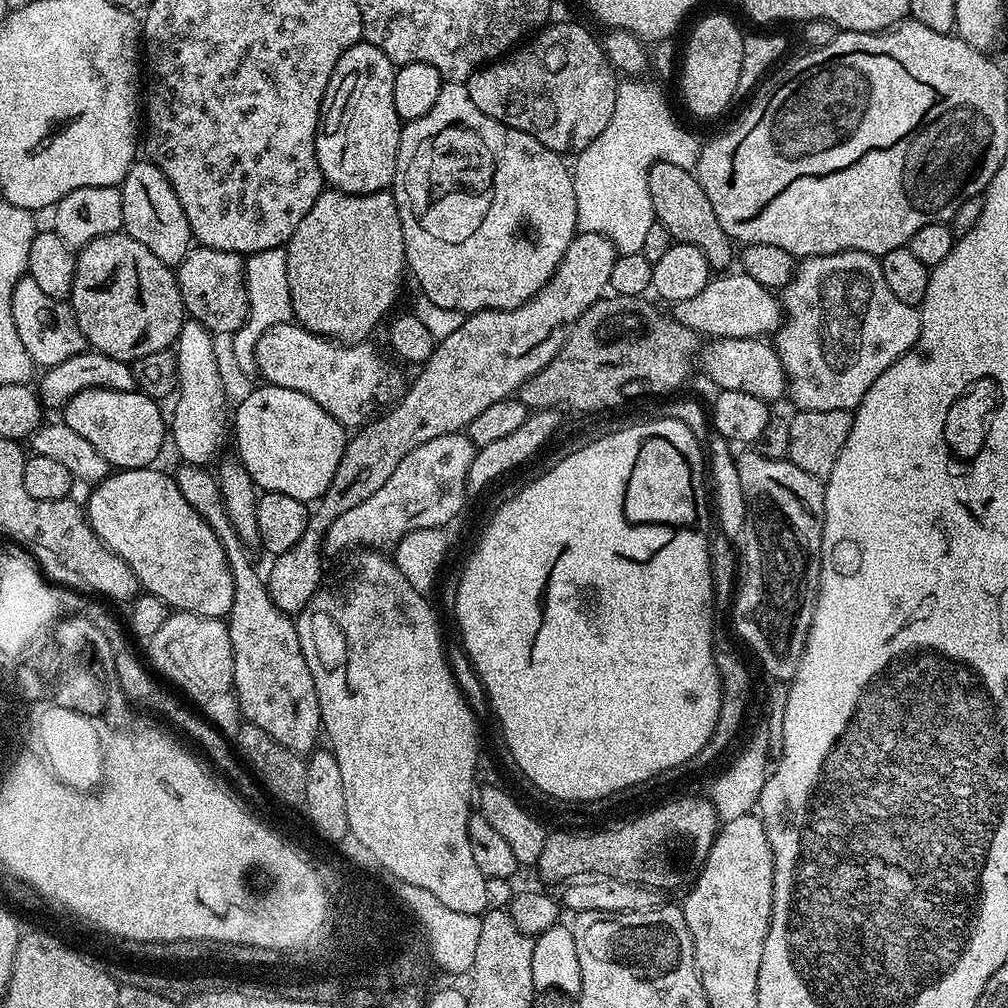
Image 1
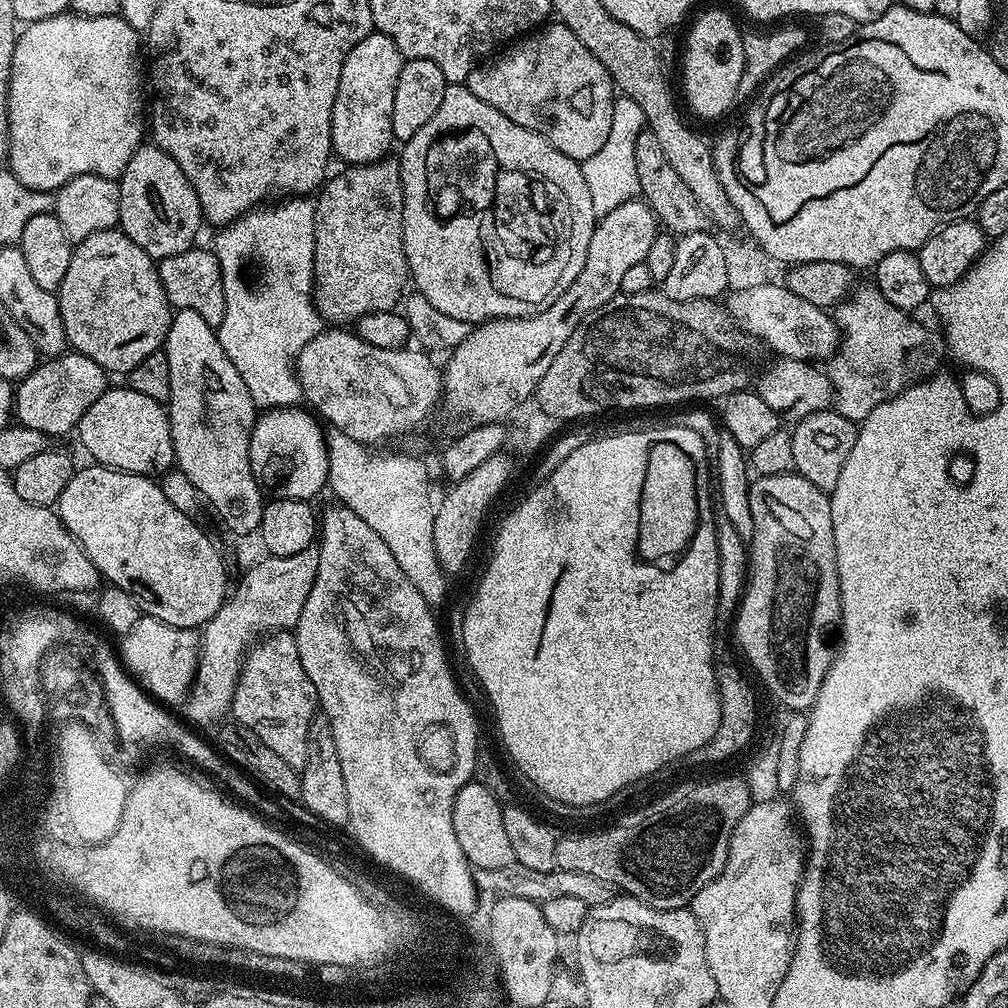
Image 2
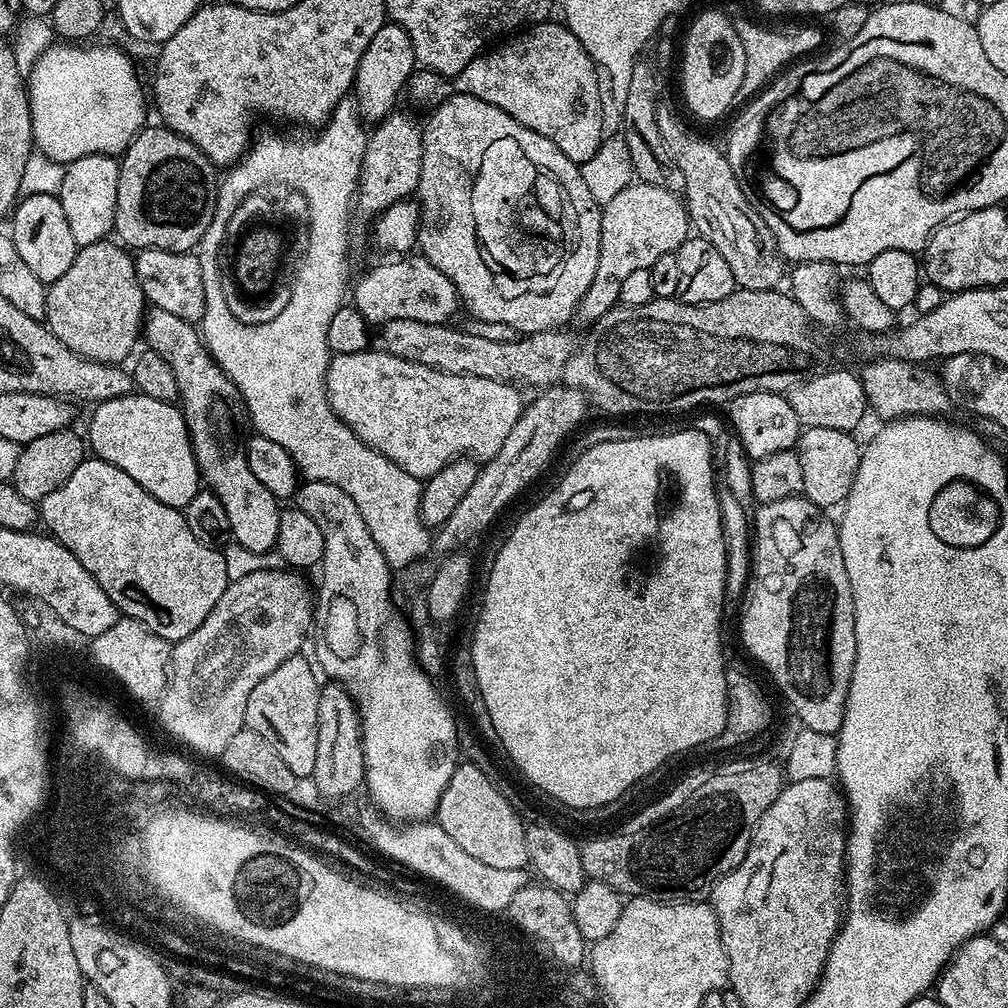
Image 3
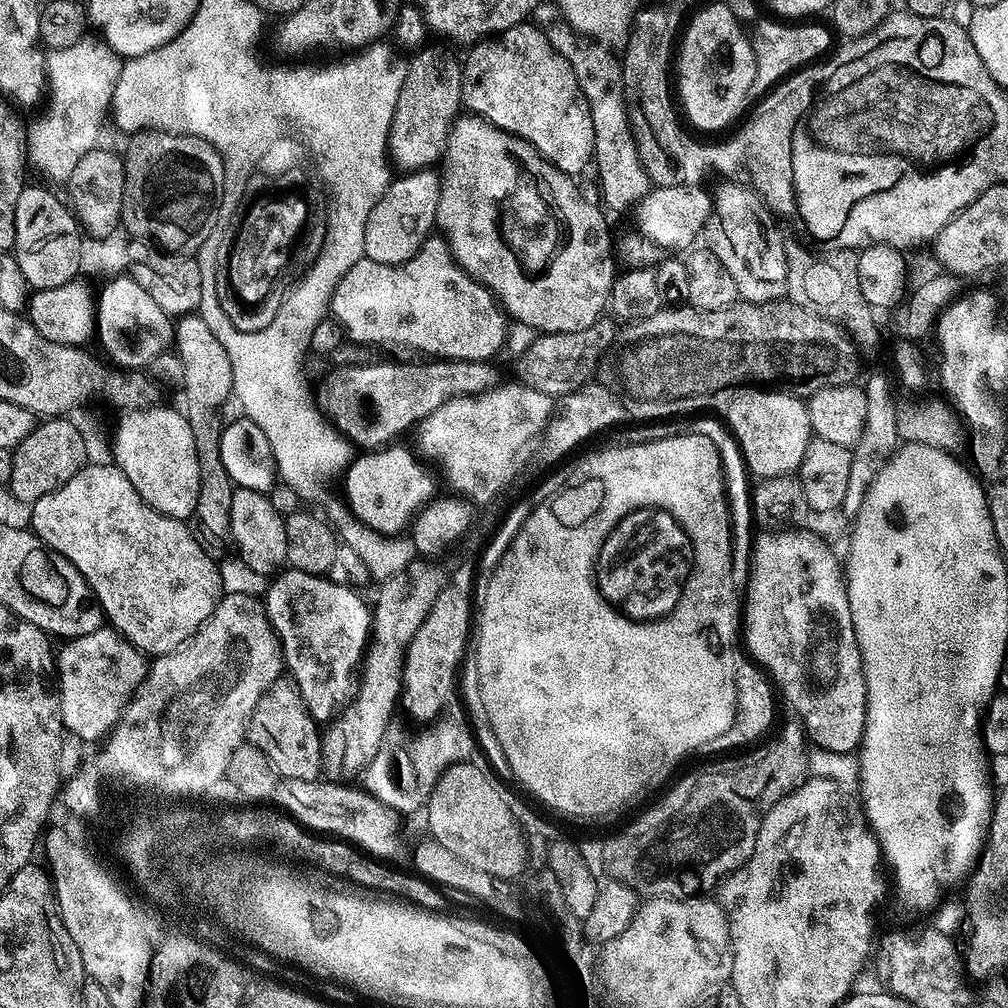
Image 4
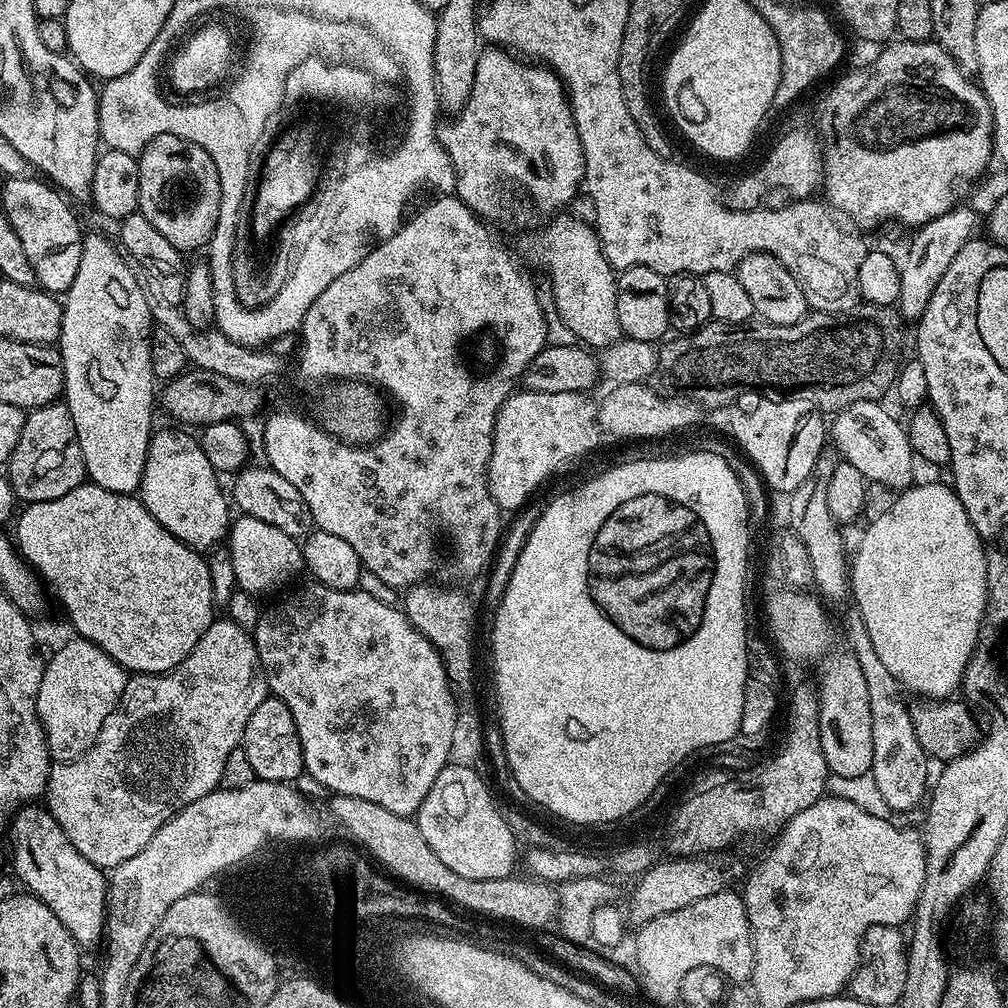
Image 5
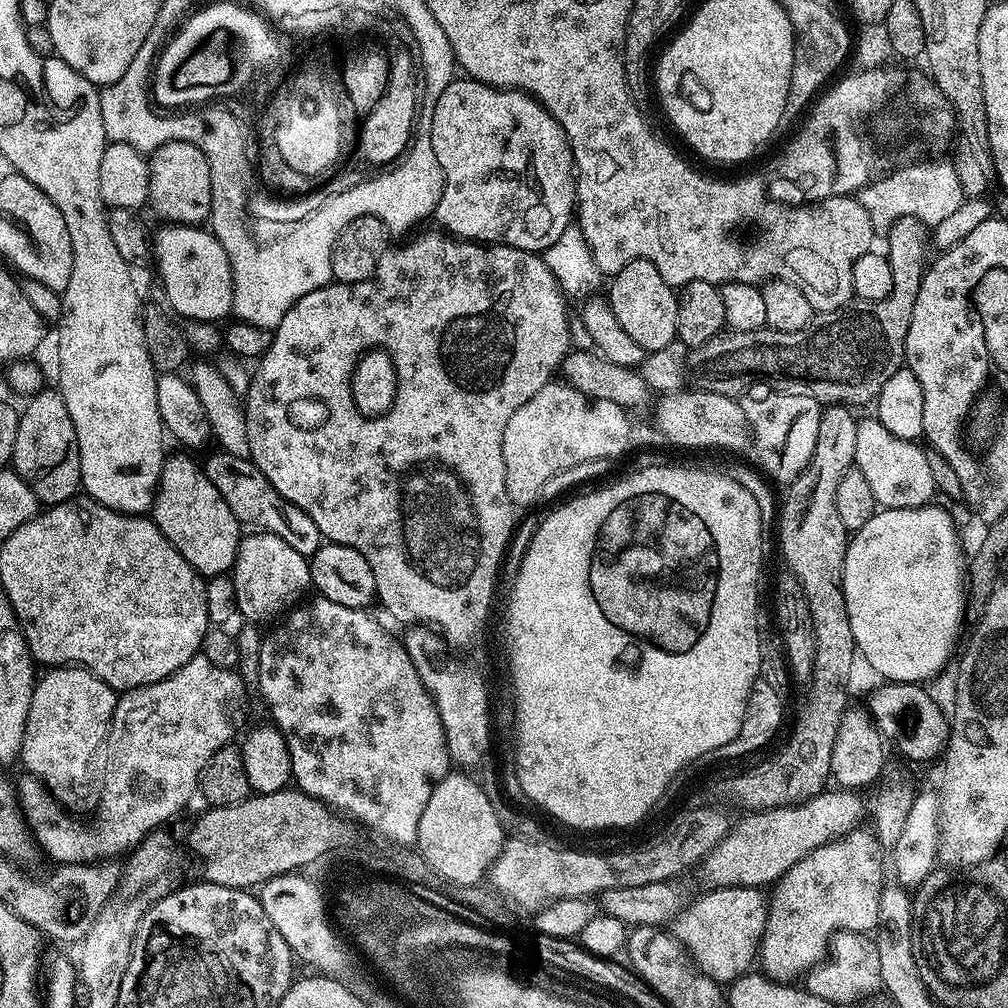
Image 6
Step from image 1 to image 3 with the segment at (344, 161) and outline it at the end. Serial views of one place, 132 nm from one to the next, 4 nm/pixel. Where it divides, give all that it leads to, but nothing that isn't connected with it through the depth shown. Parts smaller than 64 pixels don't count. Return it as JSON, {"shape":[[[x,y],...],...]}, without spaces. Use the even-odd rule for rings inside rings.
{"shape":[[[386,22],[370,38],[370,46],[366,46],[366,54],[362,54],[362,62],[358,62],[354,100],[365,121],[379,122],[397,107],[396,99],[405,91],[408,80],[418,68],[414,46],[410,42],[410,34],[402,30],[402,26]]]}

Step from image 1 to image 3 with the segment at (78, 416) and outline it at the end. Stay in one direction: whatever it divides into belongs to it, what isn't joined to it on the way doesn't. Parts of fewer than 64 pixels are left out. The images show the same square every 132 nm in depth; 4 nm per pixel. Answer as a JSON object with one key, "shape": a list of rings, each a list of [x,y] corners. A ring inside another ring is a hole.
{"shape":[[[129,394],[110,398],[106,402],[95,405],[91,409],[92,417],[88,420],[86,444],[91,455],[97,460],[105,460],[118,470],[130,474],[142,490],[154,494],[166,506],[183,510],[202,489],[202,473],[196,465],[196,449],[192,447],[192,436],[188,433],[188,424],[184,421],[184,413],[176,404],[158,402],[154,398],[146,398],[139,394]]]}

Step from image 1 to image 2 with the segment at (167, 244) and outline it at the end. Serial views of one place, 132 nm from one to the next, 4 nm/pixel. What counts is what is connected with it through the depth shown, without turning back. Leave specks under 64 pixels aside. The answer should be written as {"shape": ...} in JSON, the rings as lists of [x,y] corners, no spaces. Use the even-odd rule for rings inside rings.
{"shape":[[[151,142],[141,143],[118,178],[120,185],[120,231],[132,239],[153,260],[182,254],[197,243],[202,217],[198,194],[182,174],[182,166]]]}

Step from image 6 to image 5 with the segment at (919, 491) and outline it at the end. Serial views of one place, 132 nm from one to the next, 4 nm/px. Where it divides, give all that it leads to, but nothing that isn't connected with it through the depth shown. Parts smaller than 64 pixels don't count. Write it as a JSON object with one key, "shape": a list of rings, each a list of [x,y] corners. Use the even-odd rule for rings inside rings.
{"shape":[[[863,400],[835,413],[830,420],[831,443],[832,440],[836,443],[835,451],[842,457],[843,463],[857,468],[873,485],[884,490],[911,488],[914,483],[914,457],[905,425],[901,421],[899,424],[882,405],[874,400]]]}

